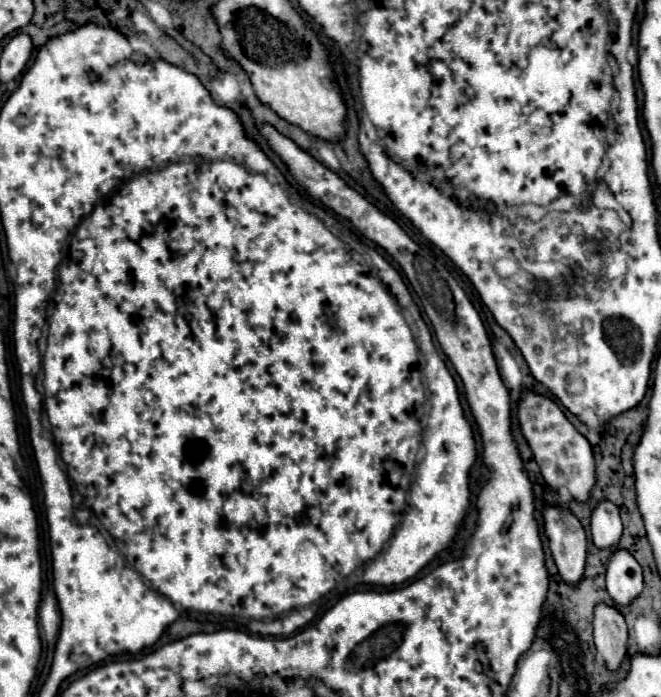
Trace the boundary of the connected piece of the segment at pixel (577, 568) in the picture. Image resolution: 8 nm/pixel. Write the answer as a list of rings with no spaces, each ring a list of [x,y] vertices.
[[[545,506],[543,520],[549,548],[561,578],[567,584],[579,584],[587,558],[587,536],[581,522],[567,508],[555,506]]]

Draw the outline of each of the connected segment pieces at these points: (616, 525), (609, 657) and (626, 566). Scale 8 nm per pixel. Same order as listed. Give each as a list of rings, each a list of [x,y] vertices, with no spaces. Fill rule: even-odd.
[[[601,502],[591,516],[591,538],[597,548],[617,546],[623,534],[619,510],[611,502]]]
[[[597,604],[595,608],[595,646],[603,664],[615,672],[621,668],[627,654],[627,624],[617,608]]]
[[[617,550],[607,566],[607,592],[619,606],[629,606],[643,590],[643,574],[639,562],[627,552]]]

